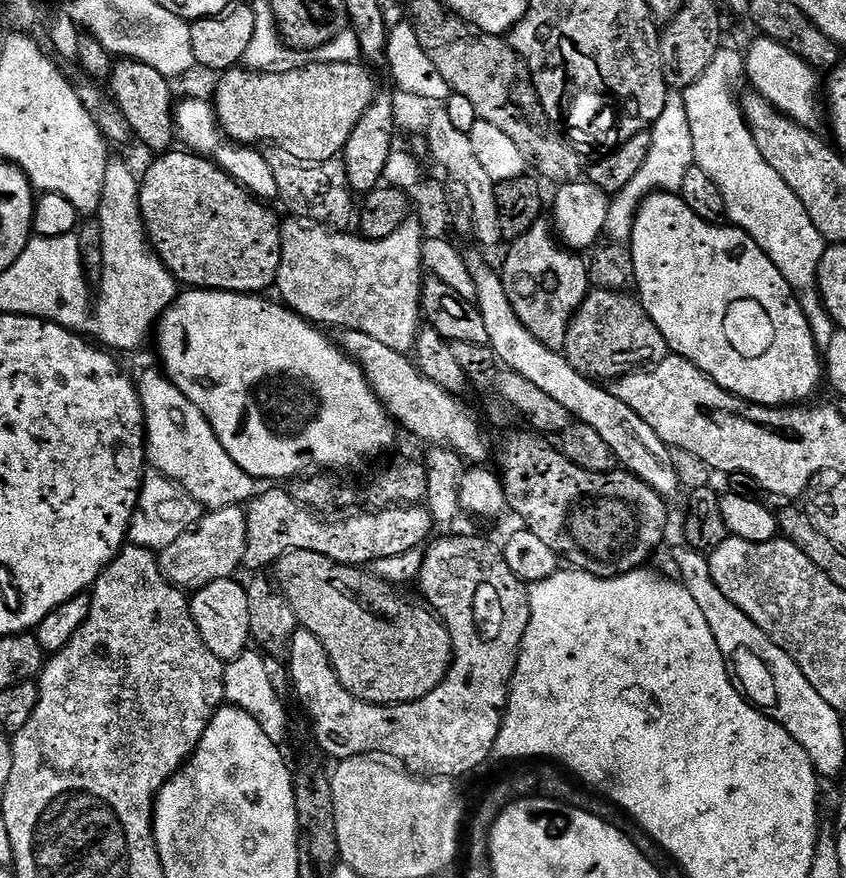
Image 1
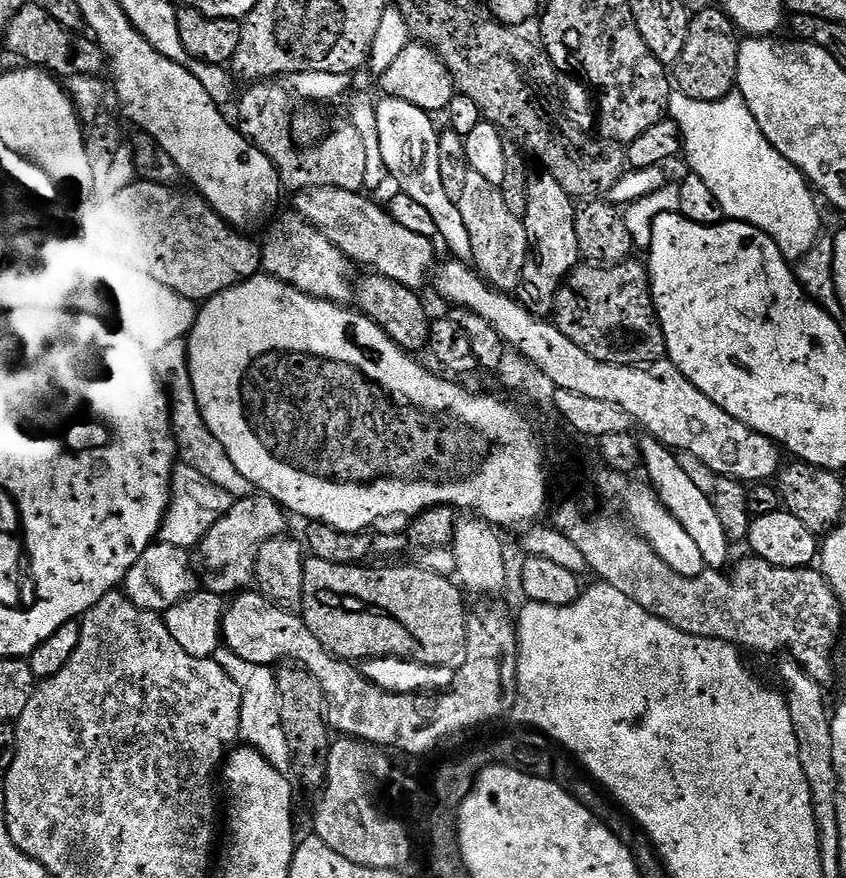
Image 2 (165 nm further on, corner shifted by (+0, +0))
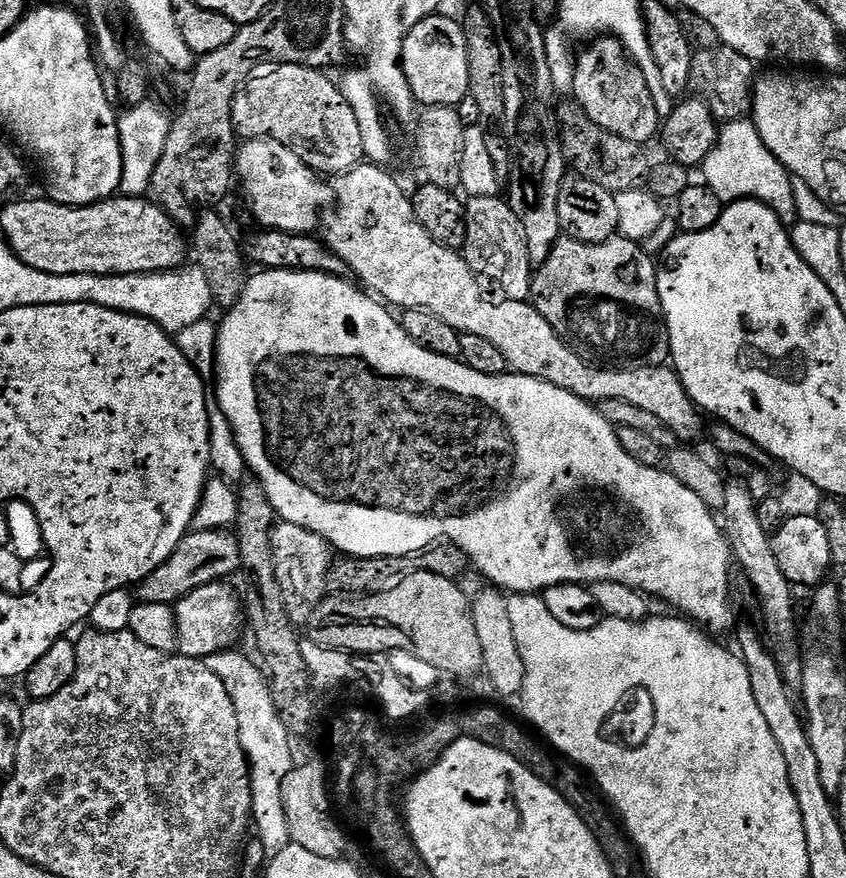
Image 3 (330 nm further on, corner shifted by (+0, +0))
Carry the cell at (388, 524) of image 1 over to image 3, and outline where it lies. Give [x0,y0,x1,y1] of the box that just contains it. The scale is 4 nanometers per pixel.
[138,531,240,606]

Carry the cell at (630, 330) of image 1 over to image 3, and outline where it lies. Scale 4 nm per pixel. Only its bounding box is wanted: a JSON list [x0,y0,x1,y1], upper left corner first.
[532,235,670,368]

